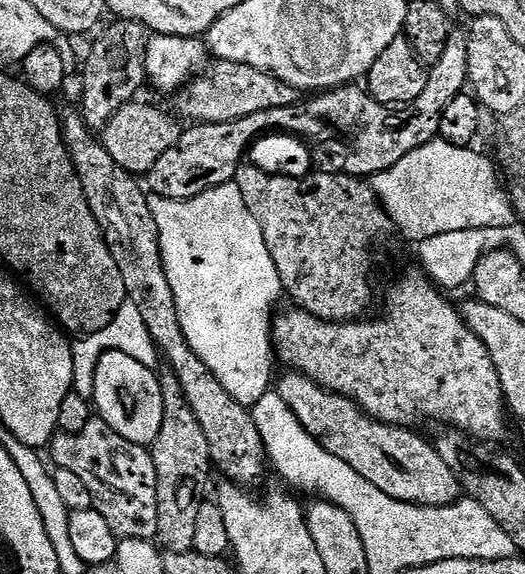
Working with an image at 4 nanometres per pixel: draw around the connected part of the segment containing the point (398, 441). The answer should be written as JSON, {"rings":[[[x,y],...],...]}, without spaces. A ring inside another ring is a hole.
{"rings":[[[287,372],[284,375],[280,382],[278,379],[277,391],[281,399],[285,400],[289,408],[293,410],[293,415],[297,416],[297,420],[304,426],[309,436],[316,438],[321,448],[345,460],[345,464],[349,464],[353,472],[361,472],[361,476],[365,476],[369,484],[377,484],[377,488],[381,488],[385,496],[393,496],[402,502],[411,502],[414,506],[452,506],[459,501],[461,487],[457,476],[449,468],[449,464],[441,460],[434,445],[428,439],[426,442],[421,435],[415,434],[419,432],[405,426],[390,426],[375,418],[370,418],[366,412],[359,409],[357,403],[350,402],[345,396],[321,388],[304,374]]]}

